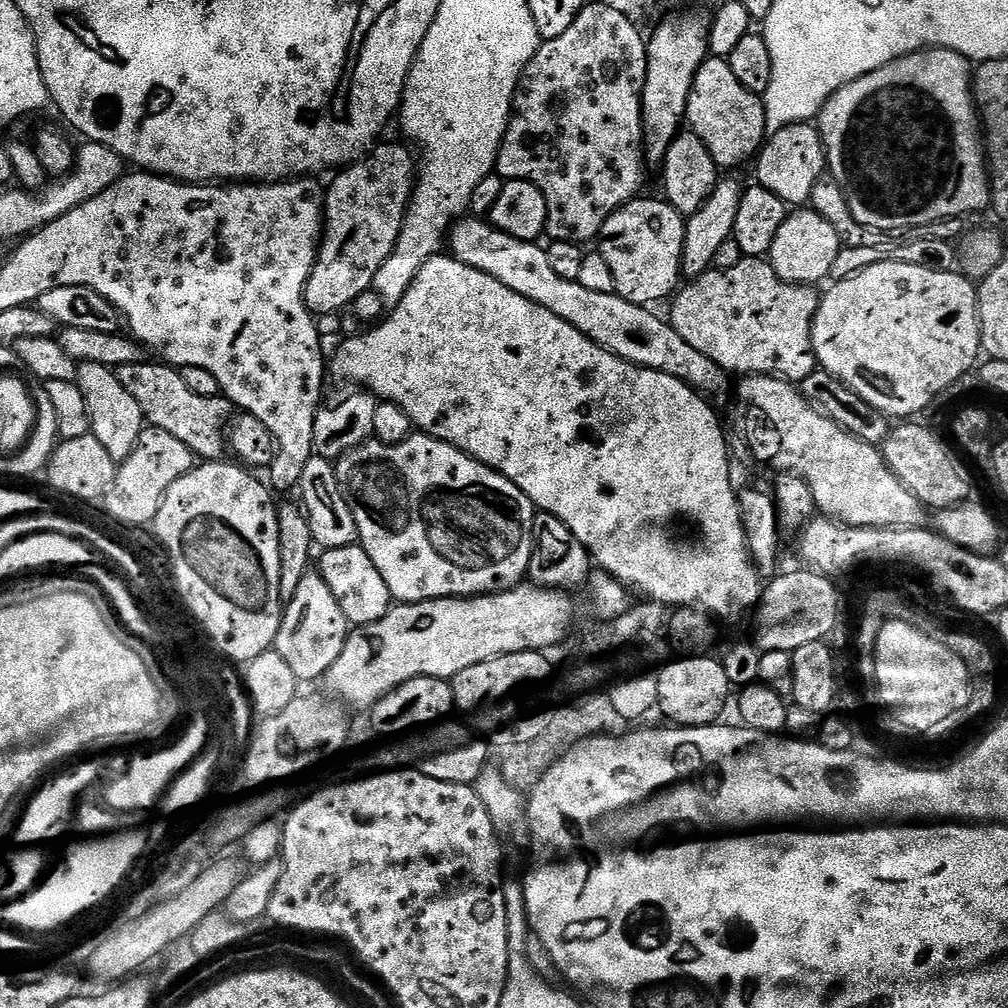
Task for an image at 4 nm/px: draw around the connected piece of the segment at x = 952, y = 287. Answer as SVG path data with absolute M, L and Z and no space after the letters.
M897 260L878 262L878 266L870 266L862 270L856 276L845 280L837 280L831 285L833 288L821 295L820 305L816 311L816 317L812 320L812 348L816 352L816 363L823 371L829 372L834 378L838 378L858 398L870 402L874 410L884 413L889 418L916 418L923 408L928 408L939 401L940 395L946 391L958 378L962 378L967 372L977 367L982 356L980 342L980 305L978 303L978 288L973 281L959 271L943 272L942 270L926 270L926 266L914 266Z

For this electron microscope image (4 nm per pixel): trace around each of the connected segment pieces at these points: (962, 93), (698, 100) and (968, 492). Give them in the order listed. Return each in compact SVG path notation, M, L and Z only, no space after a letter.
M929 48L922 52L912 52L898 58L846 86L842 86L824 104L818 117L820 137L824 140L826 168L831 179L844 192L848 200L850 214L864 228L873 228L893 234L907 233L910 228L926 226L946 218L968 218L971 212L980 212L990 204L990 168L986 163L986 148L982 143L982 124L978 119L978 109L974 103L974 68L962 54L948 48Z
M709 58L704 61L698 74L694 78L694 86L690 90L688 99L687 127L703 142L706 150L710 150L710 158L714 158L717 169L736 168L753 159L764 147L766 133L766 114L764 113L763 99L757 93L746 90L738 78L734 78L734 70L730 70L727 59Z
M904 422L901 428L893 427L889 431L882 445L885 462L908 487L908 491L929 509L952 508L964 503L973 495L972 476L967 468L969 465L957 455L951 443L948 445L938 433L916 423L920 422Z

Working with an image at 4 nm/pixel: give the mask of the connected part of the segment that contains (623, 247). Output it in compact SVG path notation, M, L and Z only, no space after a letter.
M634 199L606 218L598 237L598 250L614 273L615 295L626 302L652 306L655 300L667 301L681 283L686 220L667 199L644 199Z

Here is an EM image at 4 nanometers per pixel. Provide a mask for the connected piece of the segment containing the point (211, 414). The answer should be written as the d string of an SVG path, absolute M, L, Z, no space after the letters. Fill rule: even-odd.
M141 362L115 369L118 382L134 394L134 402L142 406L144 419L151 427L174 434L178 442L186 442L193 457L204 462L216 462L226 452L226 429L234 415L234 405L227 396L221 394L202 398L182 382L179 371L163 362L148 364Z

